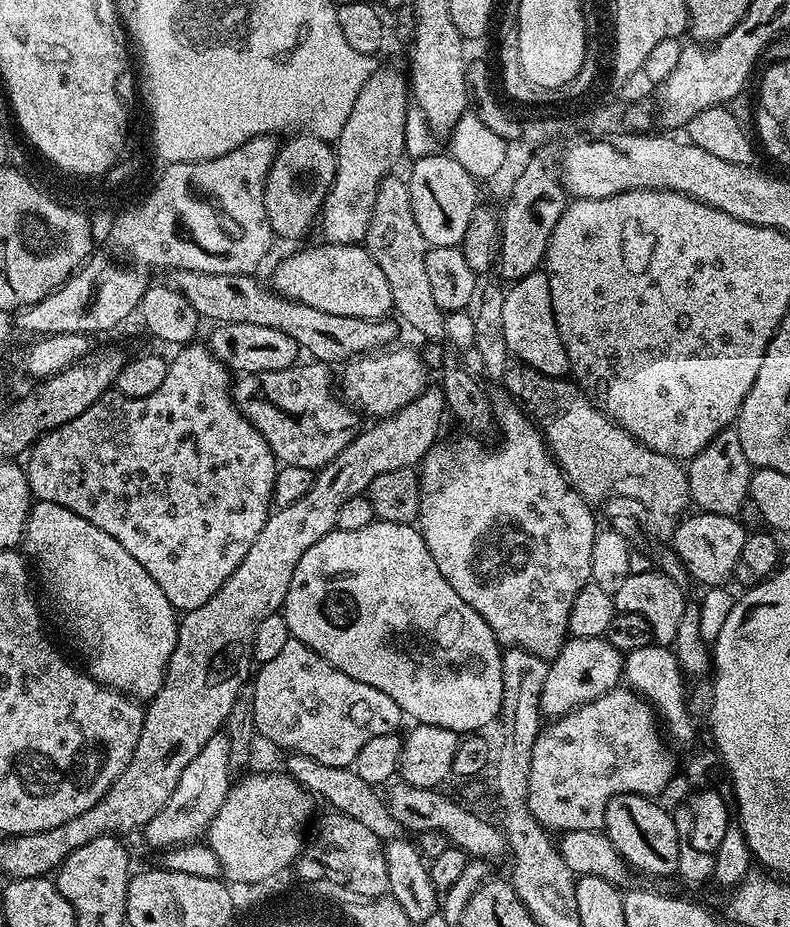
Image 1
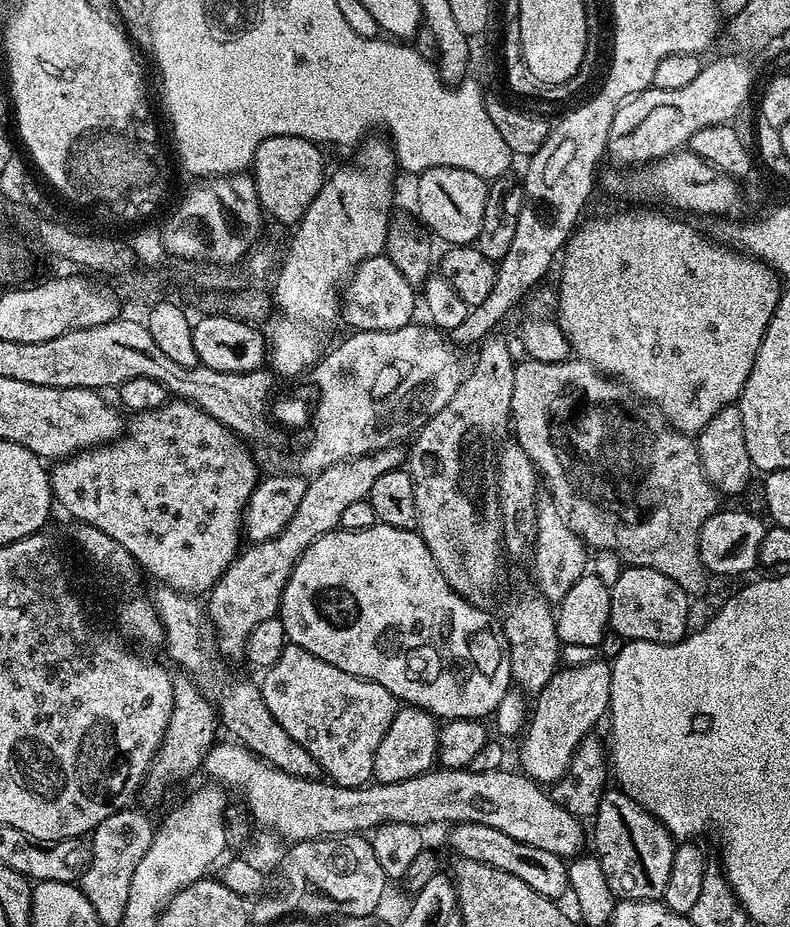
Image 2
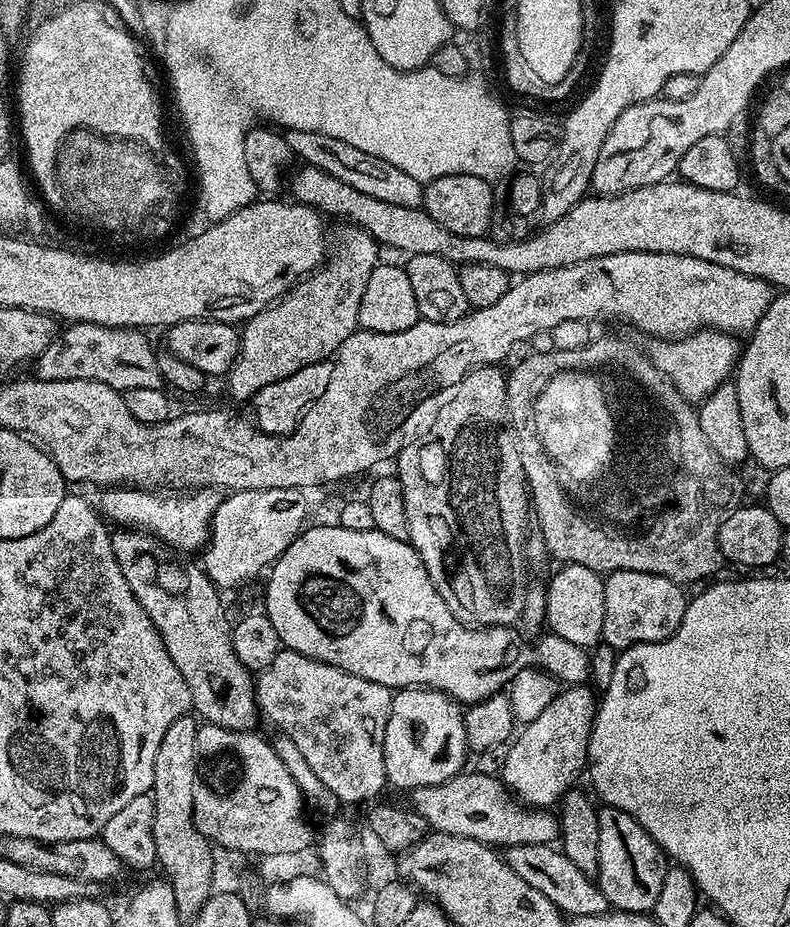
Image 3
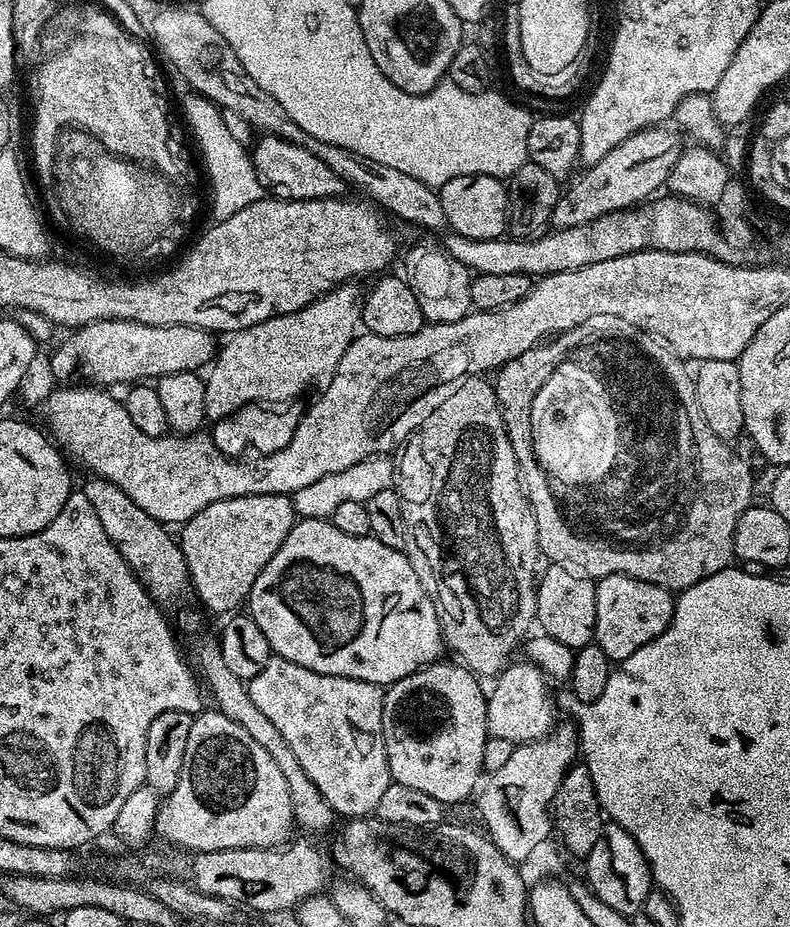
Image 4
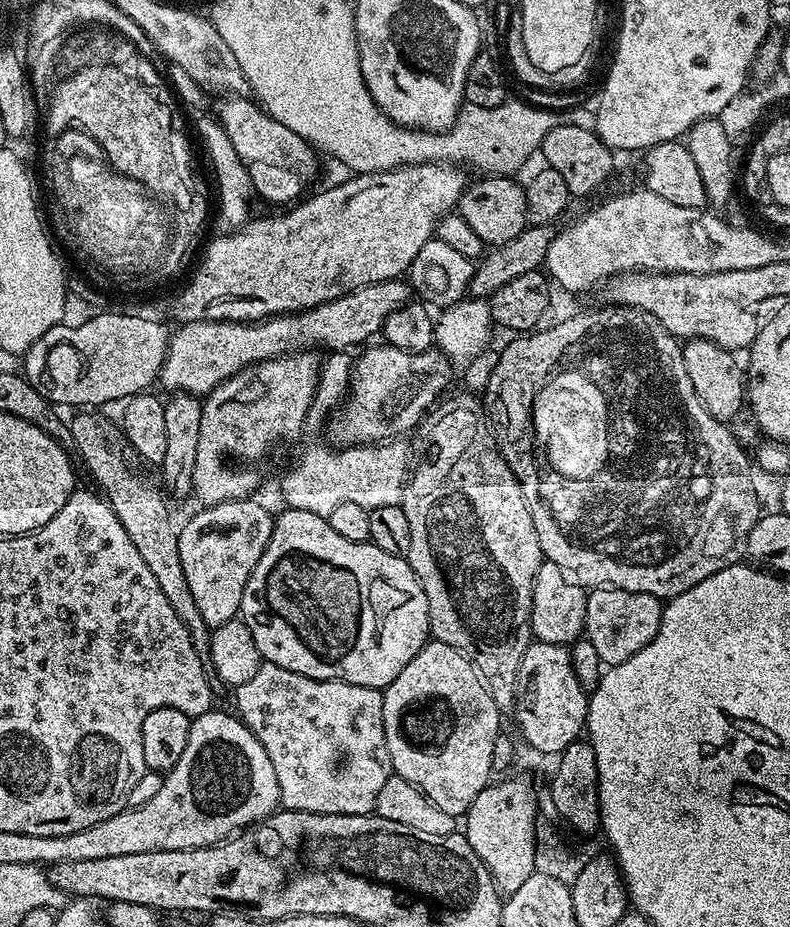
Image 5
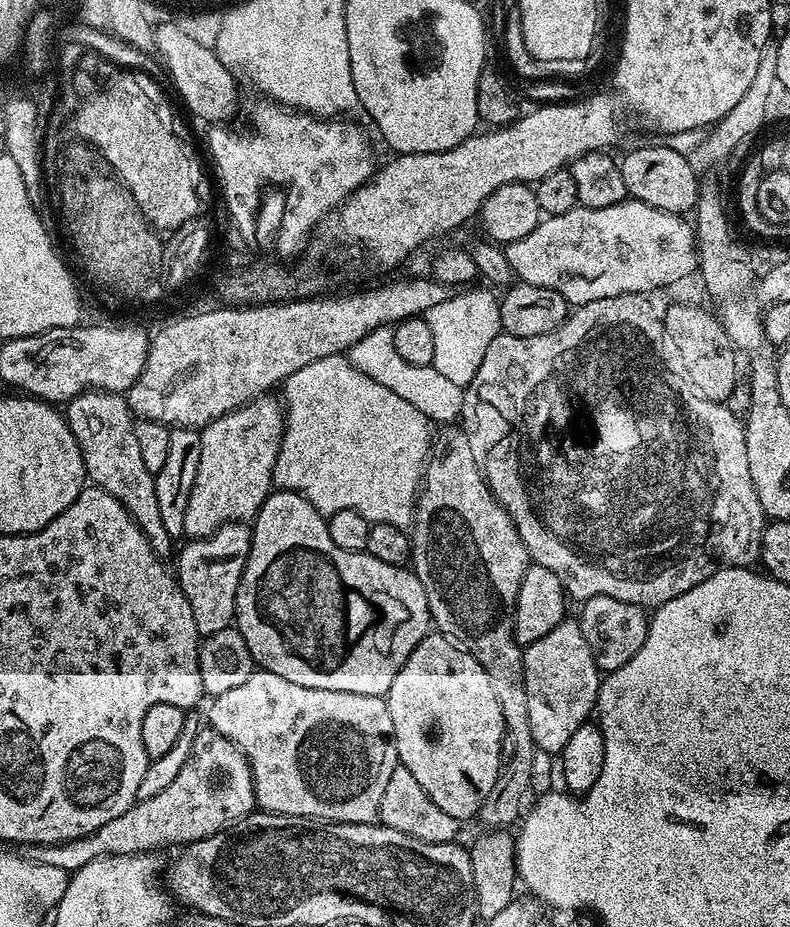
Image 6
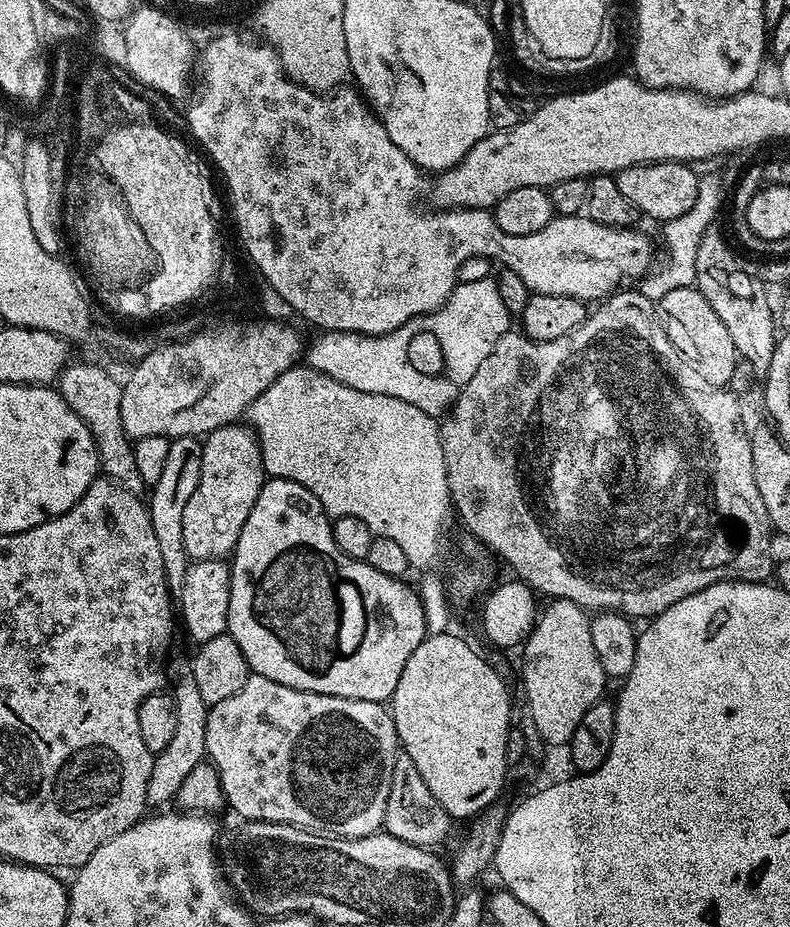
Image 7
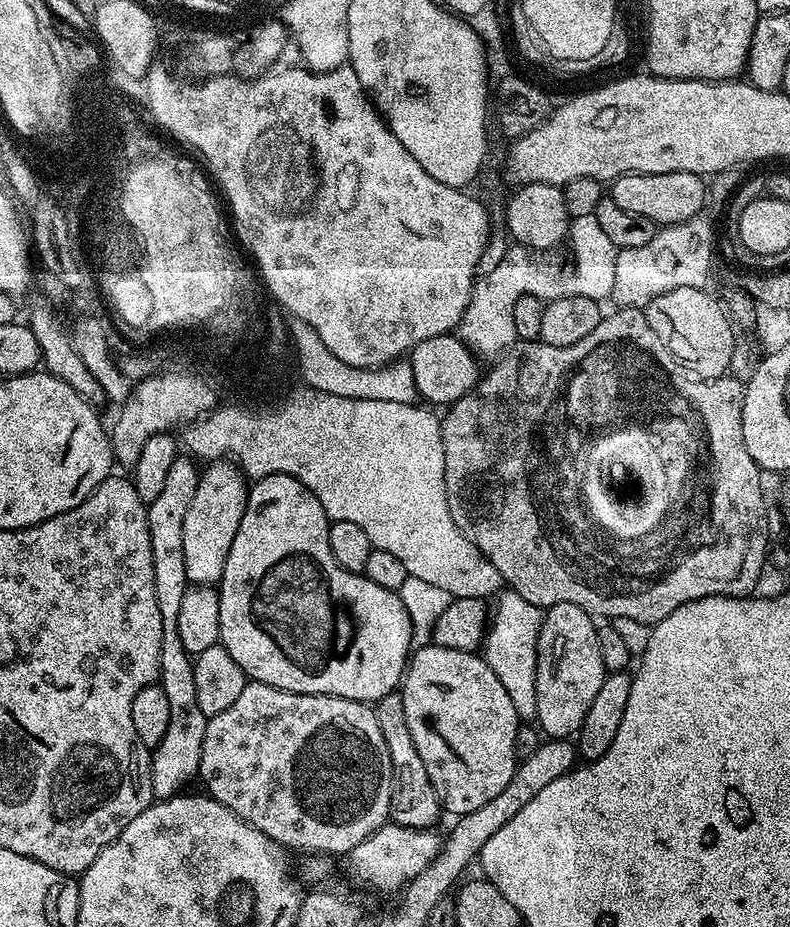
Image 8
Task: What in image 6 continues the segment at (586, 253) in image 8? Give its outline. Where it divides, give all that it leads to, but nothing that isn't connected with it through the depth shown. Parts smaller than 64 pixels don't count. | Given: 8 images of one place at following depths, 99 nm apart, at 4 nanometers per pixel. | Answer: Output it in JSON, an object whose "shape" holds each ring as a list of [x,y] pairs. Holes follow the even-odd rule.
{"shape":[[[465,289],[456,298],[432,306],[424,317],[435,342],[435,358],[432,365],[447,379],[467,386],[477,373],[486,349],[494,338],[501,335],[499,299],[491,289]]]}

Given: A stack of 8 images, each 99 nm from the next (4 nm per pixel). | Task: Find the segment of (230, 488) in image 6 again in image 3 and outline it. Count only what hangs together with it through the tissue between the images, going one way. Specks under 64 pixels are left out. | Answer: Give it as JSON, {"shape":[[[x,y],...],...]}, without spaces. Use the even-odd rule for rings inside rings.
{"shape":[[[346,227],[350,228],[341,230],[321,267],[243,325],[240,353],[226,373],[228,392],[234,399],[247,401],[270,383],[288,378],[311,363],[335,357],[342,342],[357,331],[362,294],[366,294],[370,274],[381,263],[382,248],[364,228]]]}

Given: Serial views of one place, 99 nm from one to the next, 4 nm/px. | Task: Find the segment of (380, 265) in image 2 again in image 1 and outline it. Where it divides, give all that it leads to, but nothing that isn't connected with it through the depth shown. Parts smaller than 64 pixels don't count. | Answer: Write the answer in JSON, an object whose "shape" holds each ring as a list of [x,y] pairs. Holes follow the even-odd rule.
{"shape":[[[320,242],[317,248],[304,248],[301,252],[292,252],[273,270],[270,287],[287,300],[297,300],[306,306],[314,306],[314,310],[322,310],[326,314],[382,320],[393,311],[390,282],[386,280],[386,275],[382,274],[382,267],[378,266],[368,249],[360,244]]]}

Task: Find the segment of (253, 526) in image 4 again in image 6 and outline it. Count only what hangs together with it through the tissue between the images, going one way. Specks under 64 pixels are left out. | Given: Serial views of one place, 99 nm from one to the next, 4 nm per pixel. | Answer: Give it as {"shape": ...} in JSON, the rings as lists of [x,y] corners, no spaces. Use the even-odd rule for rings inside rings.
{"shape":[[[244,522],[224,524],[214,534],[198,536],[187,541],[188,545],[180,552],[180,572],[178,579],[180,588],[186,594],[186,602],[190,602],[190,610],[194,614],[194,622],[198,625],[201,637],[218,634],[218,630],[233,627],[236,618],[236,595],[242,582],[244,568],[248,565],[248,555],[252,545],[252,533]]]}

